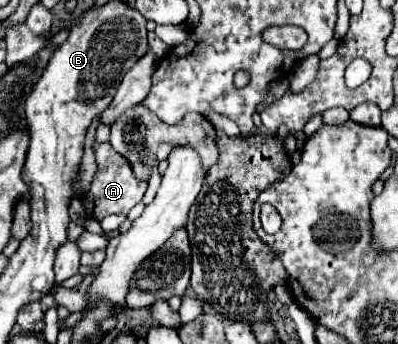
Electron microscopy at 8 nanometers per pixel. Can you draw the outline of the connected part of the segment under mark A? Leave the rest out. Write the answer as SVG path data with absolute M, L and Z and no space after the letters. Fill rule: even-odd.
M95 141L93 151L97 157L97 173L95 173L87 193L83 195L85 215L95 221L101 221L103 217L113 215L113 213L127 215L131 211L131 207L135 207L143 199L145 189L147 189L147 181L135 179L135 173L131 171L131 165L127 163L127 159L123 159L123 155L119 155L109 143Z

